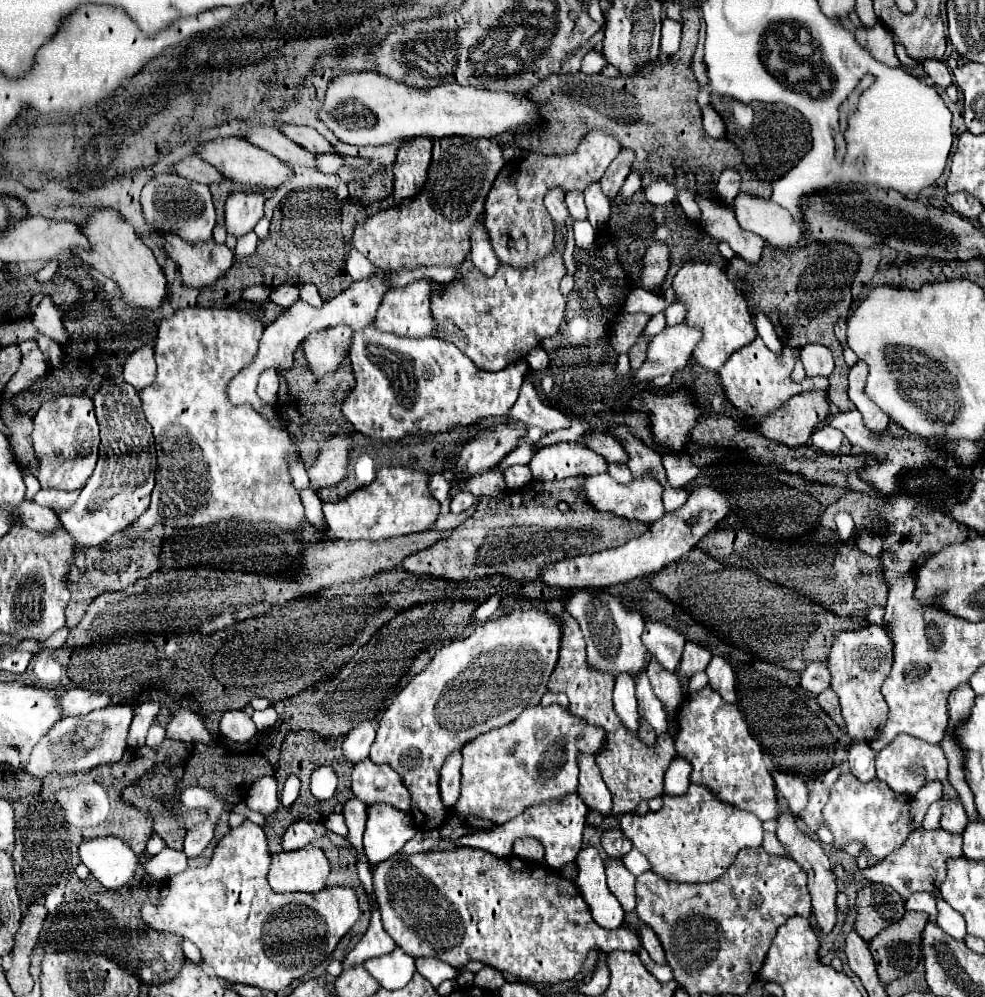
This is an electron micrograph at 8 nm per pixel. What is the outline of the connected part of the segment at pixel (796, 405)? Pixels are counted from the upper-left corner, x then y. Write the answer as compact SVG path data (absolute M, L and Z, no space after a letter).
M805 391L789 399L785 409L777 409L761 421L761 435L787 447L807 445L811 433L829 417L827 391Z

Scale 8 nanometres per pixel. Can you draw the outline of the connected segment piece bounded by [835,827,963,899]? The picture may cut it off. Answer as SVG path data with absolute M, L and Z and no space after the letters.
M915 829L909 839L895 849L889 857L885 857L883 861L879 861L873 867L859 870L855 874L848 874L843 868L836 870L836 875L843 881L854 881L859 879L869 879L873 883L883 883L893 887L903 899L907 899L911 893L915 891L929 891L929 893L937 893L939 885L945 881L945 863L949 857L963 857L963 849L961 849L961 835L953 835L947 833L945 829Z

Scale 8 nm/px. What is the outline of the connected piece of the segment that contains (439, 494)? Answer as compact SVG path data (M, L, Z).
M433 475L431 477L431 483L429 483L429 491L431 495L439 501L439 503L447 503L449 501L449 491L451 491L451 483L443 477L443 475Z

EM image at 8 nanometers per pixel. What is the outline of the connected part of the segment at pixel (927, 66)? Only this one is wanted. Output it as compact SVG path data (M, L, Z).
M925 59L925 61L923 61L923 69L925 69L925 73L935 81L935 85L947 87L947 85L951 83L949 67L947 67L943 61L937 61L937 59Z

